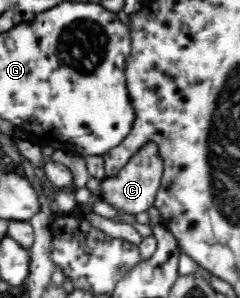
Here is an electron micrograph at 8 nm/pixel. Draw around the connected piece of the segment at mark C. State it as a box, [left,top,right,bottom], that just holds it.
[98,142,162,215]

